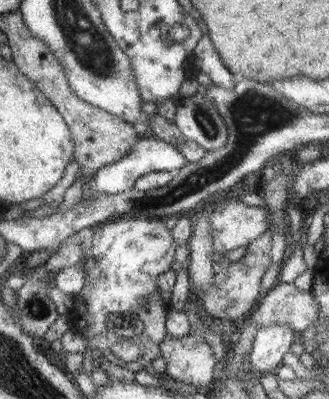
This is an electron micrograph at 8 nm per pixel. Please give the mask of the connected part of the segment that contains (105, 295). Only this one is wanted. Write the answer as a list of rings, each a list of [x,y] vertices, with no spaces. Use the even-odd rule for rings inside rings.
[[[132,214],[130,218],[118,217],[110,222],[99,224],[94,228],[94,236],[91,248],[86,252],[83,271],[85,272],[86,285],[74,298],[75,302],[70,314],[71,326],[74,327],[84,338],[87,344],[96,346],[103,355],[113,364],[122,368],[129,368],[134,373],[144,370],[145,366],[151,364],[152,360],[159,356],[159,344],[168,334],[165,330],[165,322],[168,313],[172,310],[169,305],[166,308],[158,308],[154,302],[146,302],[150,294],[156,294],[156,278],[171,269],[175,261],[174,254],[177,247],[171,230],[165,225],[165,219],[160,217],[149,217]],[[126,314],[129,319],[135,321],[136,329],[130,342],[144,343],[145,353],[136,361],[130,364],[123,364],[111,349],[114,344],[114,334],[108,334],[106,324],[110,318],[122,318]]]

